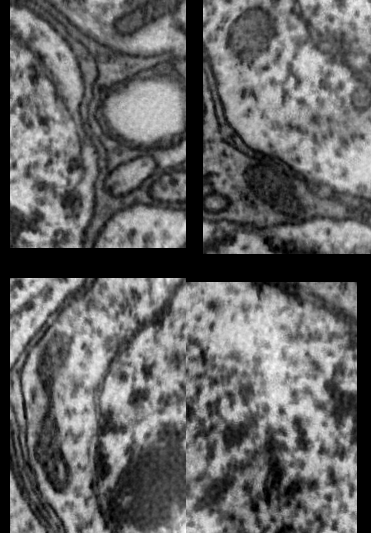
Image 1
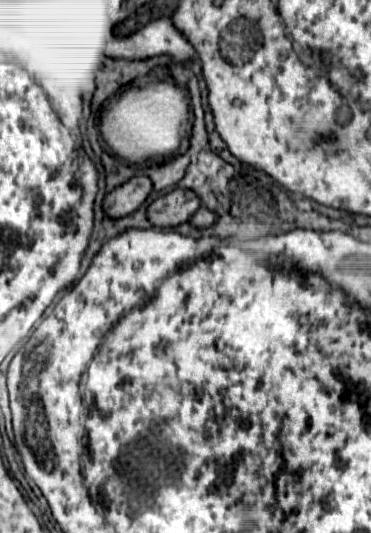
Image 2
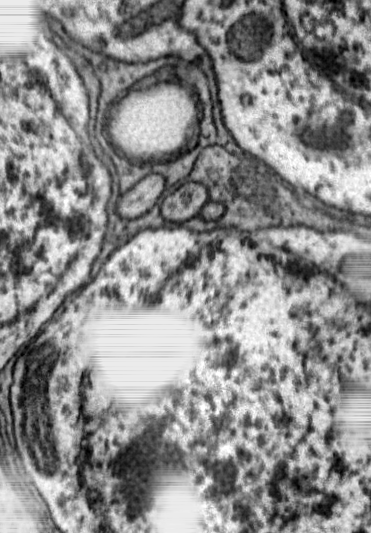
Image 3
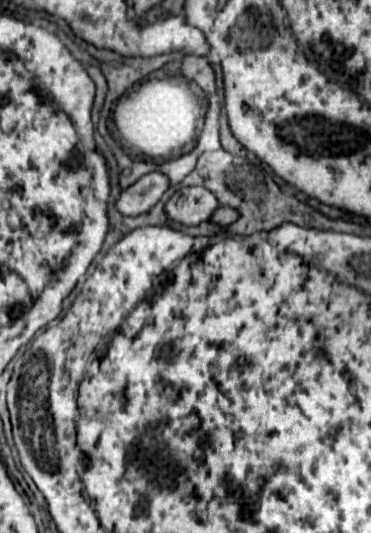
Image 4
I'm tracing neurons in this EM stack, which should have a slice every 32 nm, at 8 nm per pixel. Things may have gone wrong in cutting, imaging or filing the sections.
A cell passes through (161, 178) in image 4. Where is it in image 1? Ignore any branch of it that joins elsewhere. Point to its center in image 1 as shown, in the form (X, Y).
(129, 177)

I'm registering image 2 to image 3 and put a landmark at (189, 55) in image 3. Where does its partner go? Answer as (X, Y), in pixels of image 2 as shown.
(185, 55)

